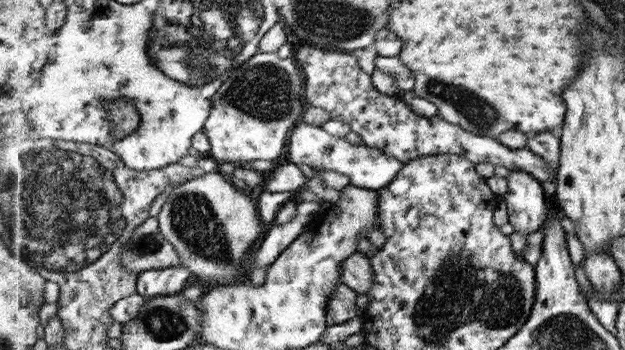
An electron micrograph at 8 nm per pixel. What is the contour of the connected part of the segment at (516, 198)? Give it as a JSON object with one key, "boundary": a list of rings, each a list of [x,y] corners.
{"boundary":[[[511,171],[507,175],[508,191],[503,196],[508,222],[513,231],[529,235],[542,230],[547,218],[547,194],[539,180],[525,171]]]}

